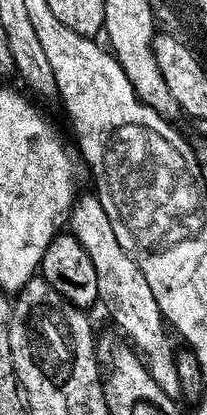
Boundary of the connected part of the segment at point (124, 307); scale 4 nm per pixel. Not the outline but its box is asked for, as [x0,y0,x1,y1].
[67,192,179,395]

